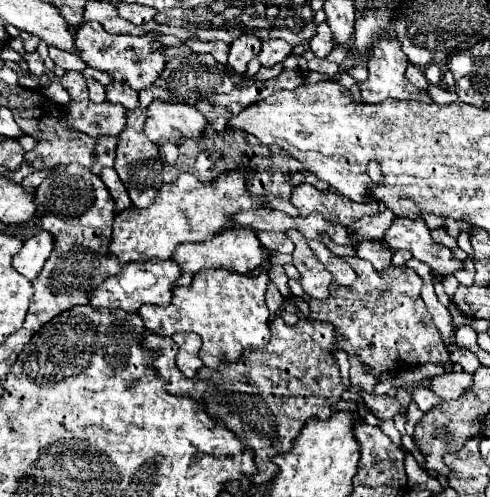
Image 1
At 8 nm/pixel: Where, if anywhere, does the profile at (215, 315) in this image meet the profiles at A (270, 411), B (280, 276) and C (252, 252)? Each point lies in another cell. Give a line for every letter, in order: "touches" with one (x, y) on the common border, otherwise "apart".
A: touches (268, 339)
B: touches (267, 275)
C: touches (214, 269)

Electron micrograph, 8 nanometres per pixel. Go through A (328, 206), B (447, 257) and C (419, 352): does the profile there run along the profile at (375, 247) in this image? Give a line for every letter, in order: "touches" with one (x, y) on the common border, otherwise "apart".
A: apart
B: touches (387, 245)
C: touches (371, 264)

